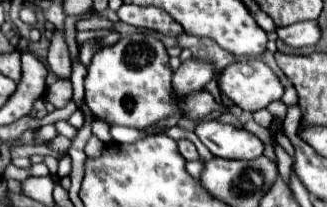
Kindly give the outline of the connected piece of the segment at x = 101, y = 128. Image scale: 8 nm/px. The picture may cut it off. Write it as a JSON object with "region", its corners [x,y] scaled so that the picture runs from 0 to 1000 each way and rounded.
{"region":[[[284,570],[278,589],[281,643],[294,652],[315,691],[343,686],[343,662],[333,643],[333,604],[312,580]]]}

